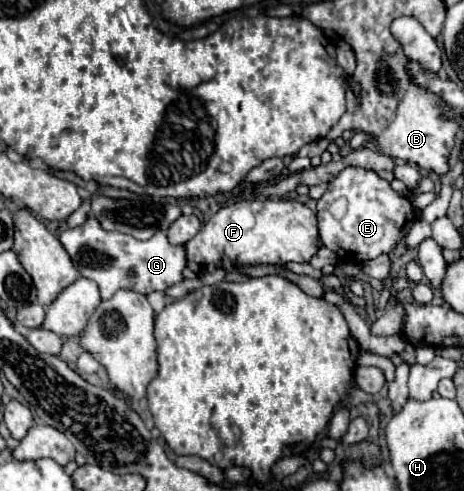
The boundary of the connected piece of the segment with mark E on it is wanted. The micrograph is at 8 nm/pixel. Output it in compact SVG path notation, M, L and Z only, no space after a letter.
M360 167L344 169L334 181L330 181L326 193L318 201L318 229L324 241L324 247L334 251L342 263L364 263L382 253L390 253L396 243L404 239L404 225L408 217L416 217L414 207L408 197L396 193L388 181L380 179L374 171L366 171Z

